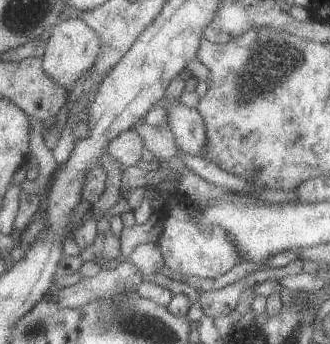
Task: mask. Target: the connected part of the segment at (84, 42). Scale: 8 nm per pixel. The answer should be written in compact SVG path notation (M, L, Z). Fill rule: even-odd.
M82 18L62 20L53 29L49 37L43 59L43 68L52 79L70 90L74 81L80 79L80 75L90 69L94 62L96 63L101 53L100 45L101 37L99 33L93 30Z

